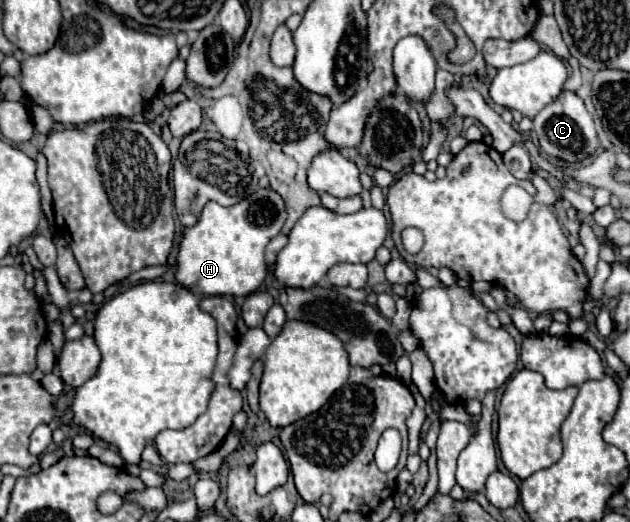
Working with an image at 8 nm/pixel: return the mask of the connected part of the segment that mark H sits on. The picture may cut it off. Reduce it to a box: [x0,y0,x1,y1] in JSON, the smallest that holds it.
[174,188,284,296]

